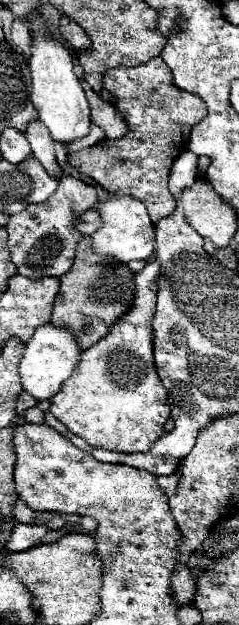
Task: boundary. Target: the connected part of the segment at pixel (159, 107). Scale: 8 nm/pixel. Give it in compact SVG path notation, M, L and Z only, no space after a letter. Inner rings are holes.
M153 57L145 65L131 69L107 69L103 75L103 87L113 95L113 105L121 111L129 131L119 139L101 141L89 149L73 153L69 161L103 189L141 199L151 221L157 223L161 217L175 211L177 201L167 189L169 171L173 161L181 155L179 143L189 143L189 133L193 125L207 115L207 107L197 95L171 85L171 71L161 57Z

